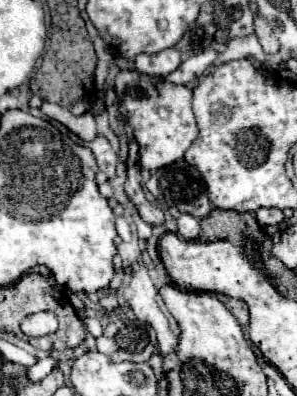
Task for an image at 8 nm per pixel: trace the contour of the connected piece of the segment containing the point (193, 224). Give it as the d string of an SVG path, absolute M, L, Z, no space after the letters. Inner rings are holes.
M181 214L177 218L177 226L179 226L179 236L185 240L195 240L199 236L199 220L191 214Z

